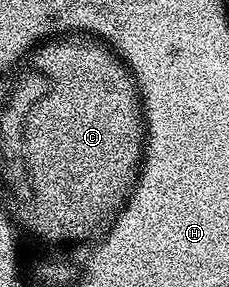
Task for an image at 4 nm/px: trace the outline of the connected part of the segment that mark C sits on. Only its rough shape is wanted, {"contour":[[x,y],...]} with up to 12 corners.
{"contour":[[91,36],[35,47],[28,226],[95,244],[144,161],[144,104]]}

